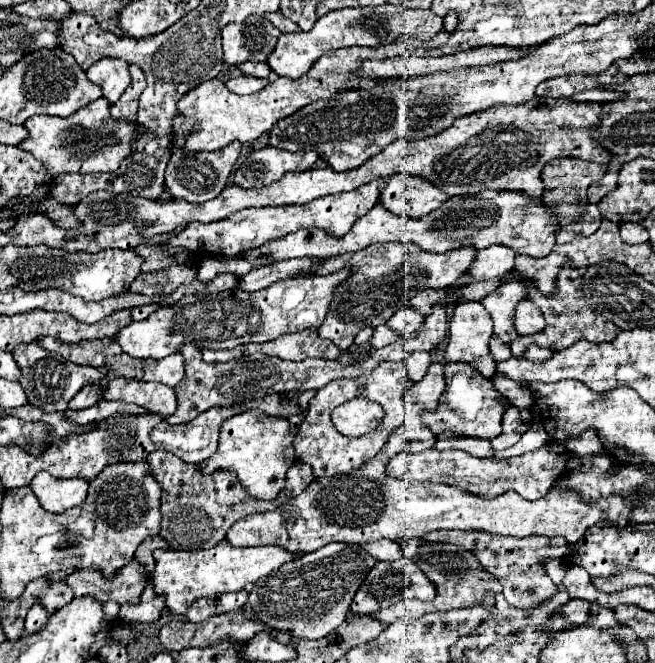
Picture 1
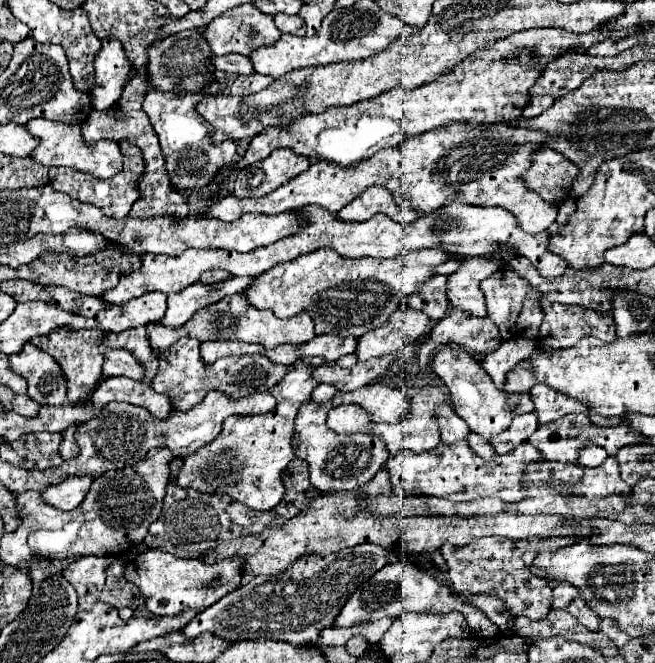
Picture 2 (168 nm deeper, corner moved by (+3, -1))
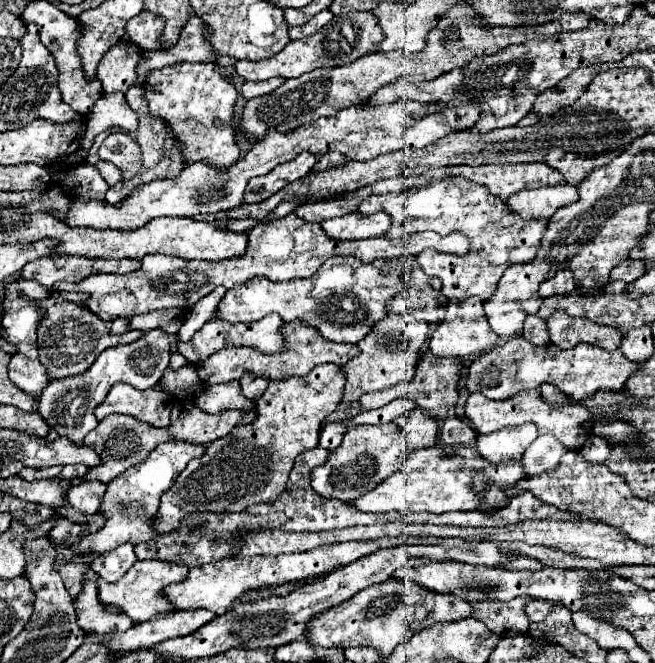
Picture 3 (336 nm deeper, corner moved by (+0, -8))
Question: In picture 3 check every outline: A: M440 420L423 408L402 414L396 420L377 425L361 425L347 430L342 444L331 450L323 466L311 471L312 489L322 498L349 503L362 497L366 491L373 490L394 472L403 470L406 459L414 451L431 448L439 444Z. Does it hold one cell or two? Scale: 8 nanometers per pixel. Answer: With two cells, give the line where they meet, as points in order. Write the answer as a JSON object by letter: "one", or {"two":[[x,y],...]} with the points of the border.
{"A":"one"}

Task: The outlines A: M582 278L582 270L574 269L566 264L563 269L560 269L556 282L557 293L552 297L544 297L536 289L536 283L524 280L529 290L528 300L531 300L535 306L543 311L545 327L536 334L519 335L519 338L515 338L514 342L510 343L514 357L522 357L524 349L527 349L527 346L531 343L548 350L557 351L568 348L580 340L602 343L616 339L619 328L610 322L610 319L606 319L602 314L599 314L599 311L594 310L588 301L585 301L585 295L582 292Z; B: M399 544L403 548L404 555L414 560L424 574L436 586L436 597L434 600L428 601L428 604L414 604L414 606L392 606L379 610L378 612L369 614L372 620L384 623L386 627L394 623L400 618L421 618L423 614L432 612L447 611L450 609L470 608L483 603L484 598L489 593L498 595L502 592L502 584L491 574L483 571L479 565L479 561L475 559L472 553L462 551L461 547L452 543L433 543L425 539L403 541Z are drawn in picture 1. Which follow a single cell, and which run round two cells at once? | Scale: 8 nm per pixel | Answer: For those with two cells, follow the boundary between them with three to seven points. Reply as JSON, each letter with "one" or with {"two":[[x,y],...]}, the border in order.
{"A":"one","B":"one"}

